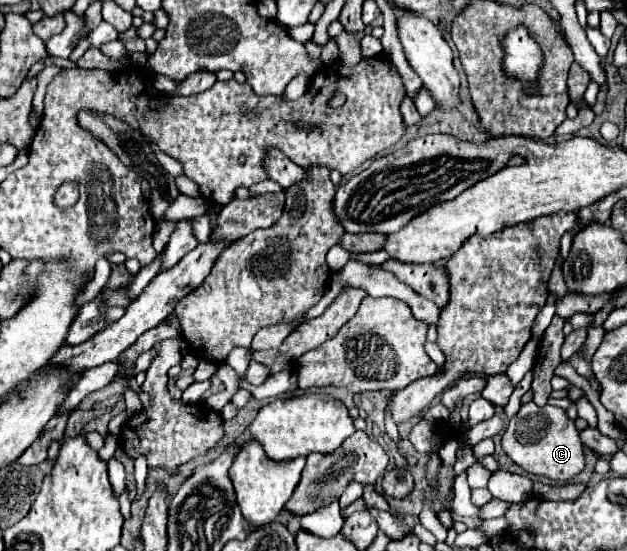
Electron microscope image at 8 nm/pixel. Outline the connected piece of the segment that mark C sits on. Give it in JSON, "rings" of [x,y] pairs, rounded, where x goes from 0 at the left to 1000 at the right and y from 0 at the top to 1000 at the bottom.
{"rings":[[[852,730],[833,733],[829,748],[813,759],[801,791],[801,817],[839,857],[871,864],[877,871],[906,875],[931,849],[931,809],[922,795],[915,766],[903,759],[903,748],[887,737],[855,737]]]}

